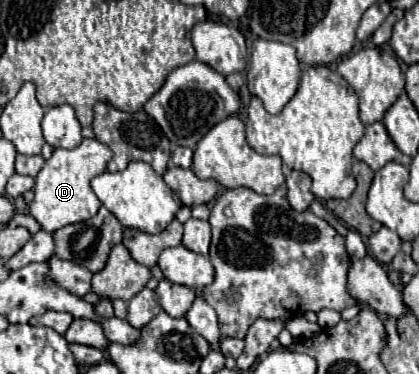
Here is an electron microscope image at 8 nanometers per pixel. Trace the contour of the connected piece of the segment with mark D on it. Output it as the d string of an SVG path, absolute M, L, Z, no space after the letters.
M84 138L76 148L64 150L56 148L52 158L46 160L44 168L36 176L36 196L30 204L30 214L42 224L42 230L54 232L62 226L84 222L86 218L92 218L98 208L100 200L90 188L90 180L102 172L106 172L106 164L112 158L112 150L98 142L96 138Z

